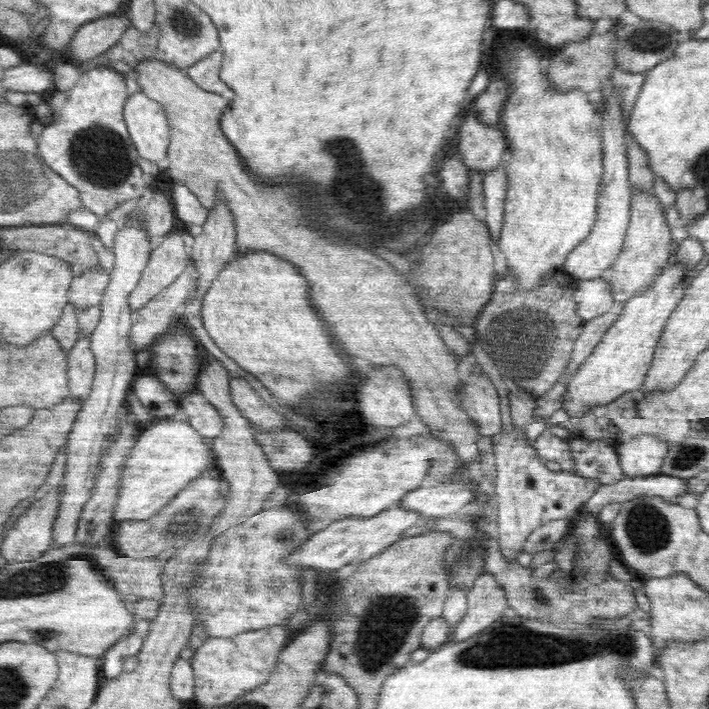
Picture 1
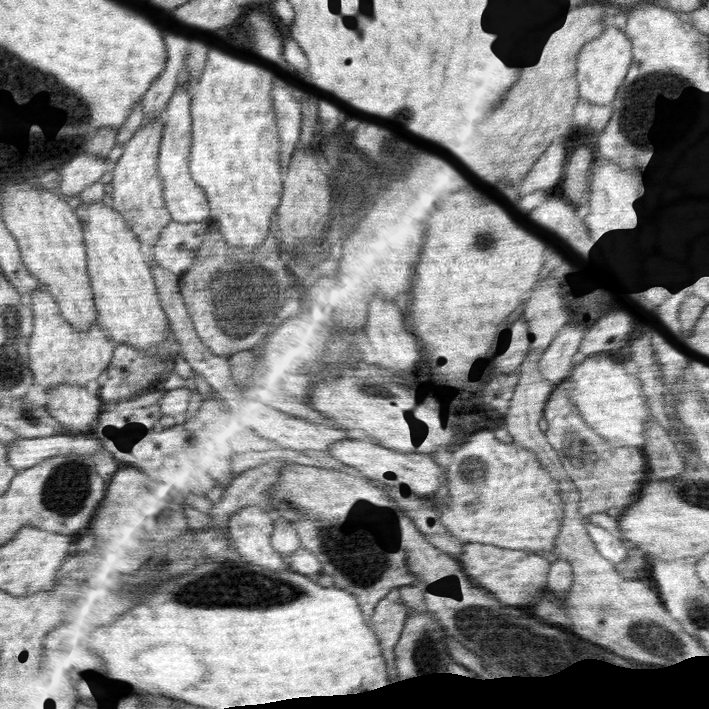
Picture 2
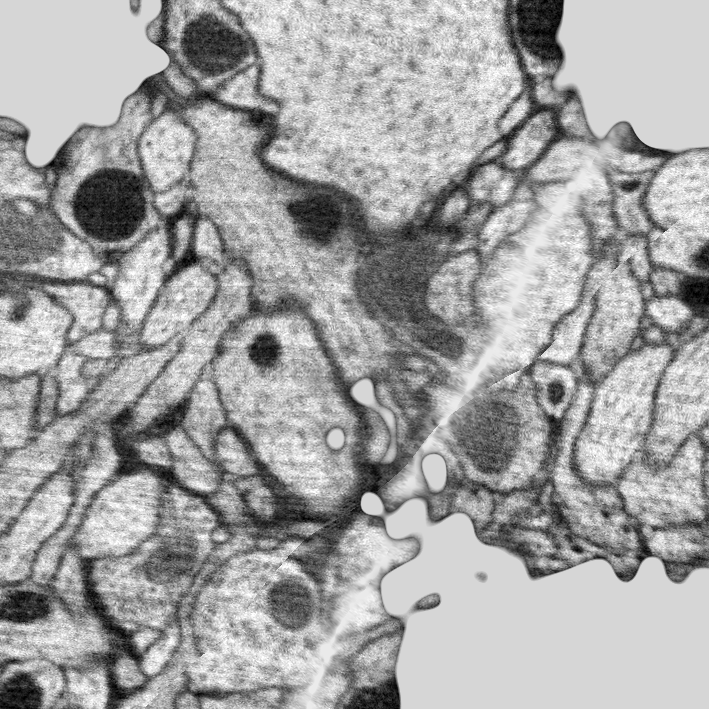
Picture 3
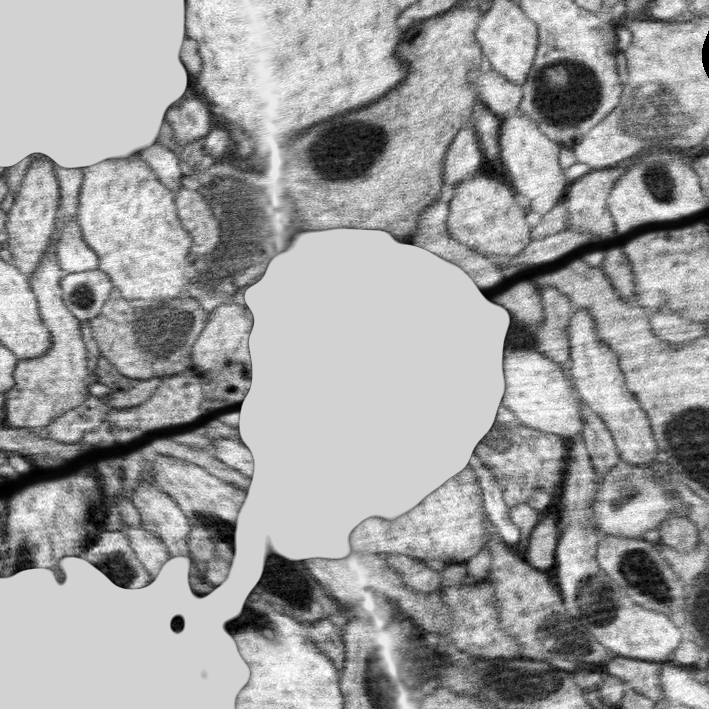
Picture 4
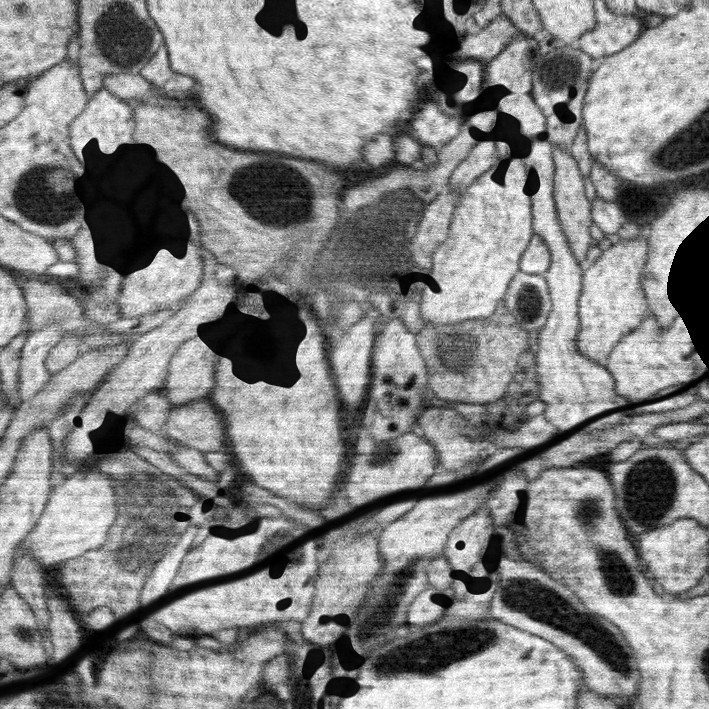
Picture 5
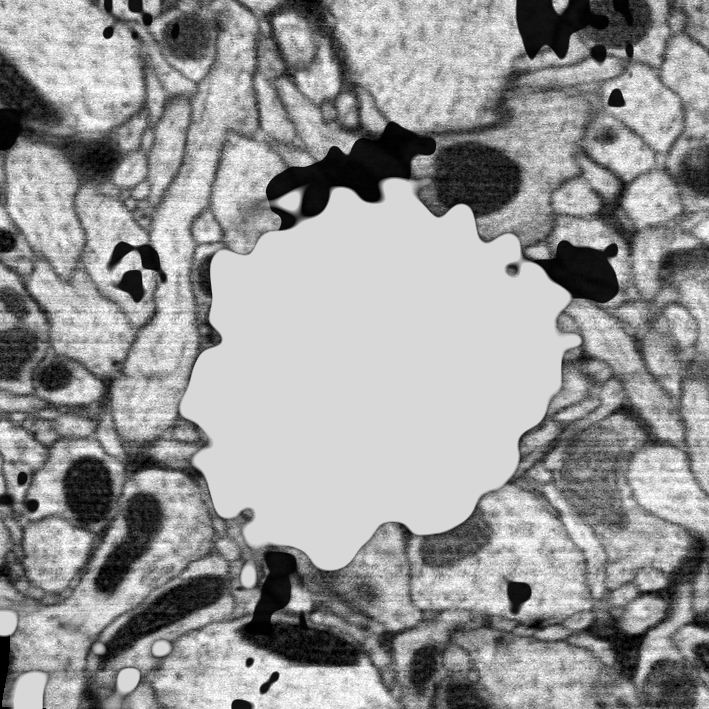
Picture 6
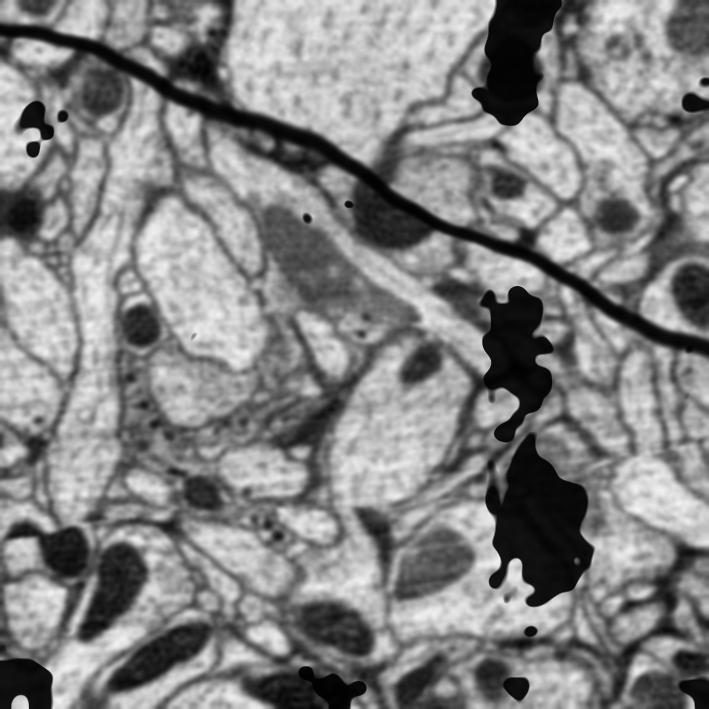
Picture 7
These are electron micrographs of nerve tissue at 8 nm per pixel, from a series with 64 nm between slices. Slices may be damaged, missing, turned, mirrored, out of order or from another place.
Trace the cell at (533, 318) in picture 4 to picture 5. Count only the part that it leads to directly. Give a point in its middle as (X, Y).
(142, 371)

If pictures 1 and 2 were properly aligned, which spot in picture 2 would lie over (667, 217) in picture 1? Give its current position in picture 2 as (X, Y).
(117, 162)

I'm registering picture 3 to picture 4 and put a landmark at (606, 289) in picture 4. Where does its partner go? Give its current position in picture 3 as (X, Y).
(51, 430)

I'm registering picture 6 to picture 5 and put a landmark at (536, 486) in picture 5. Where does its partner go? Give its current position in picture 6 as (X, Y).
(188, 488)

